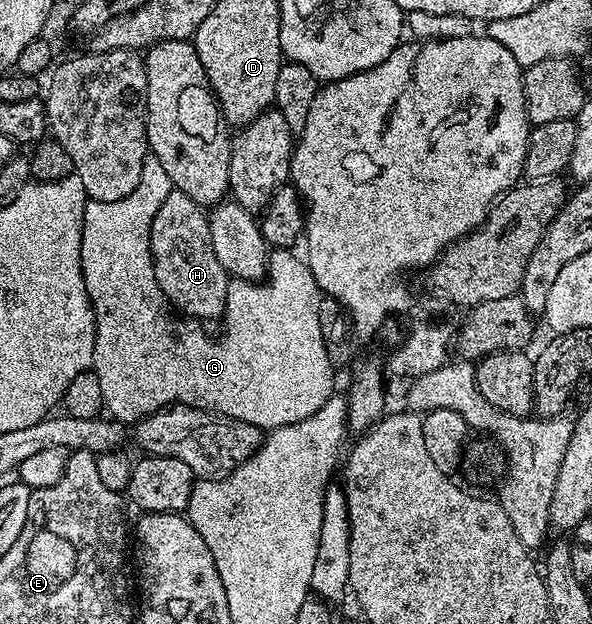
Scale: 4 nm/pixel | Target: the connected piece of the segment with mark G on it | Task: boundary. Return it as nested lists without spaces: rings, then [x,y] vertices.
[[[150,154],[144,162],[140,186],[136,186],[128,198],[120,198],[120,202],[96,202],[91,199],[86,202],[80,258],[84,286],[96,318],[92,370],[96,378],[100,378],[105,411],[113,419],[133,426],[161,408],[168,408],[171,404],[188,404],[211,414],[227,416],[230,420],[248,422],[263,430],[283,428],[316,414],[316,410],[320,410],[320,406],[335,395],[335,365],[328,358],[320,330],[324,294],[318,289],[316,278],[312,278],[312,270],[305,259],[301,255],[298,257],[297,251],[276,248],[269,253],[265,280],[231,279],[226,313],[220,321],[222,337],[213,340],[199,321],[175,315],[170,301],[160,290],[160,282],[156,282],[150,227],[160,202],[168,198],[171,190],[164,166],[160,166],[158,159]]]

